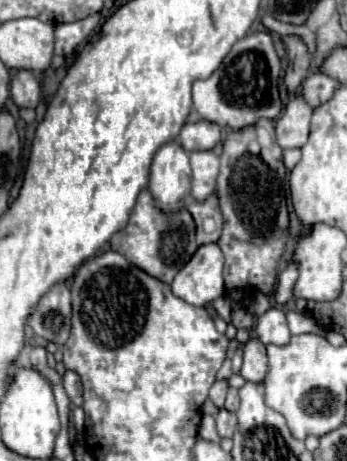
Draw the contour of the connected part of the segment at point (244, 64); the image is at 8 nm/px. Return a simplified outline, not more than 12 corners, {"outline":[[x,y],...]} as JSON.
{"outline":[[270,32],[238,40],[192,86],[198,114],[232,130],[276,120]]}

